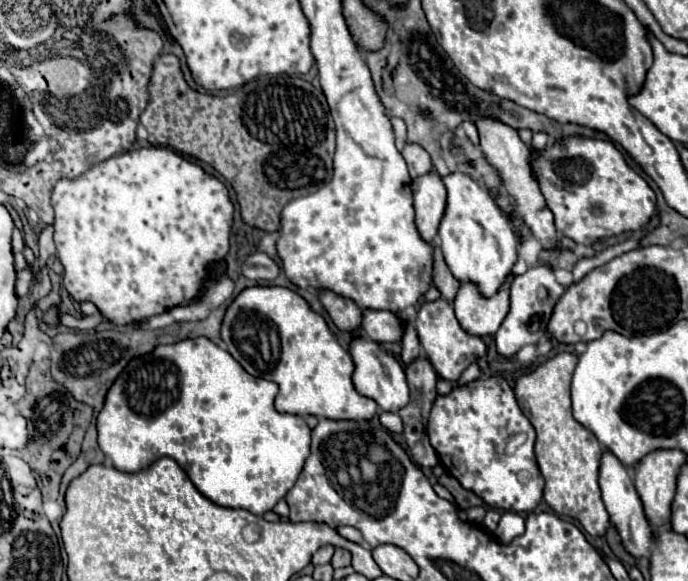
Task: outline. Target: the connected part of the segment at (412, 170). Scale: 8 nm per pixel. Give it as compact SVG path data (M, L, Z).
M407 143L405 149L401 151L401 155L403 155L403 159L407 161L407 165L409 165L409 175L411 175L413 179L417 179L417 177L421 177L421 175L427 175L427 173L433 169L429 153L427 153L423 147L415 145L415 143Z

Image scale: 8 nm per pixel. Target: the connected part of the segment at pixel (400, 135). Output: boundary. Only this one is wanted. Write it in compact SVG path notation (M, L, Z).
M391 117L391 125L393 125L393 133L395 133L395 141L397 141L397 149L401 151L405 145L405 123L399 117Z

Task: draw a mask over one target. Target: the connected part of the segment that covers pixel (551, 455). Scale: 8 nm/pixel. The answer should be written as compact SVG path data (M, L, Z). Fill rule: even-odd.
M563 351L541 363L535 371L521 375L515 383L515 397L523 415L531 421L537 441L535 455L539 469L545 477L545 501L557 513L571 517L583 525L589 535L603 535L609 527L609 515L601 501L597 483L601 443L597 437L581 425L571 413L571 375L577 365L577 355Z

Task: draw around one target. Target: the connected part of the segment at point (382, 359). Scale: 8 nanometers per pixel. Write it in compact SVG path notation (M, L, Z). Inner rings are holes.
M353 335L351 343L349 343L349 353L355 363L355 371L353 371L351 379L353 379L355 389L361 395L373 399L379 405L379 409L383 409L383 411L399 411L403 405L407 405L409 389L407 389L405 371L391 353L383 351L375 341L365 339L363 335Z

